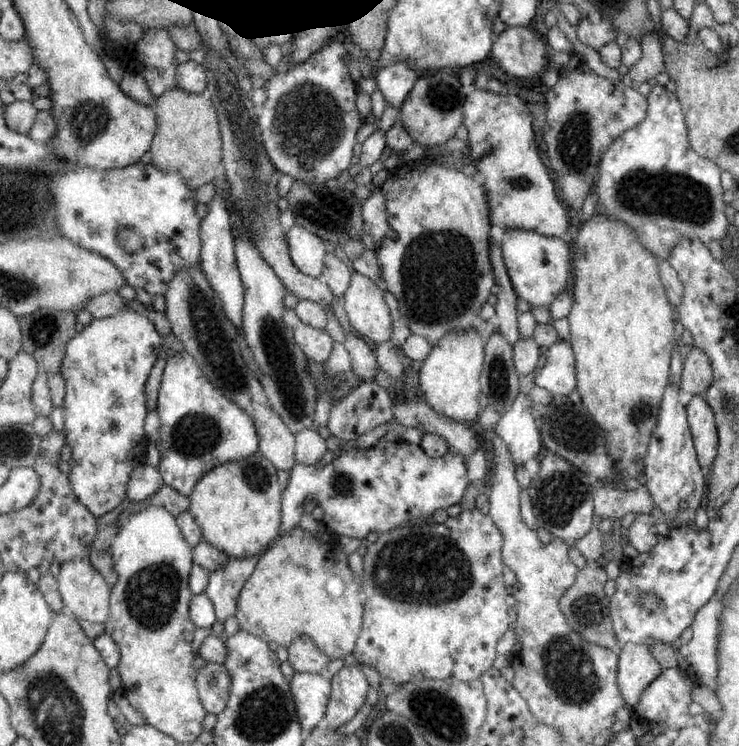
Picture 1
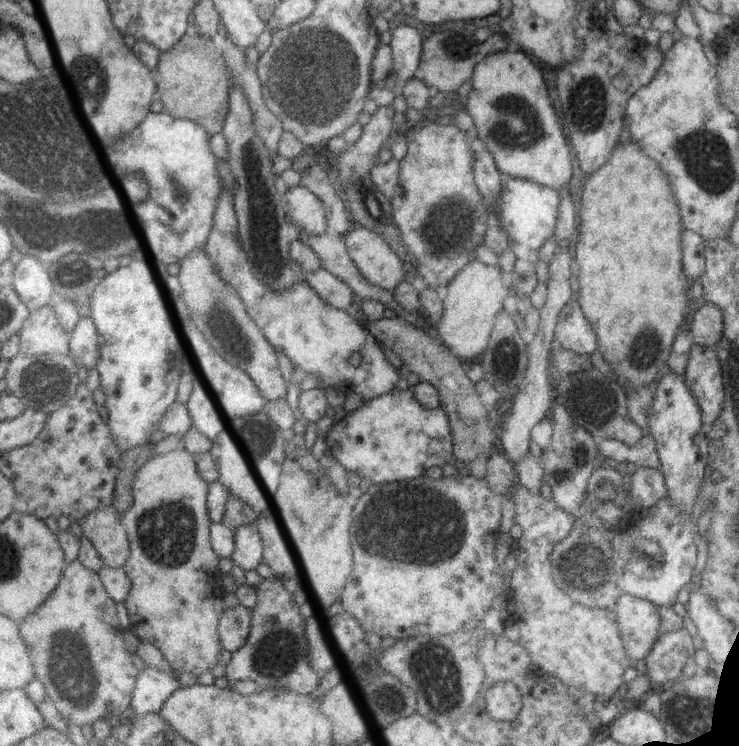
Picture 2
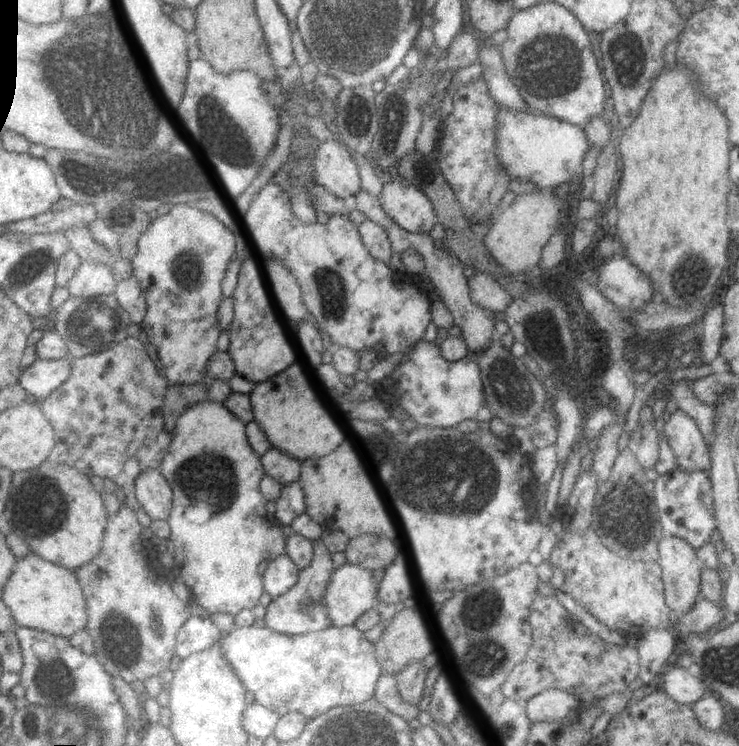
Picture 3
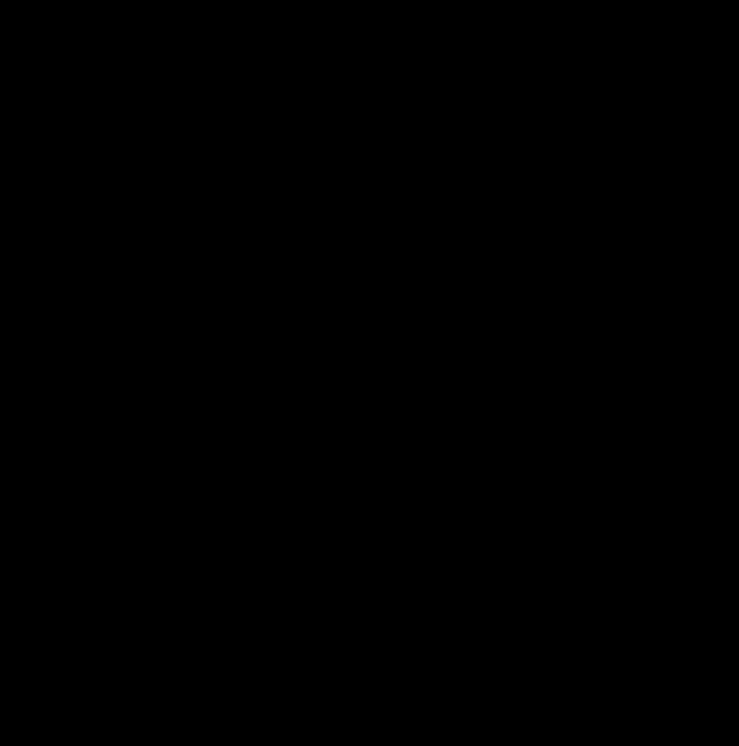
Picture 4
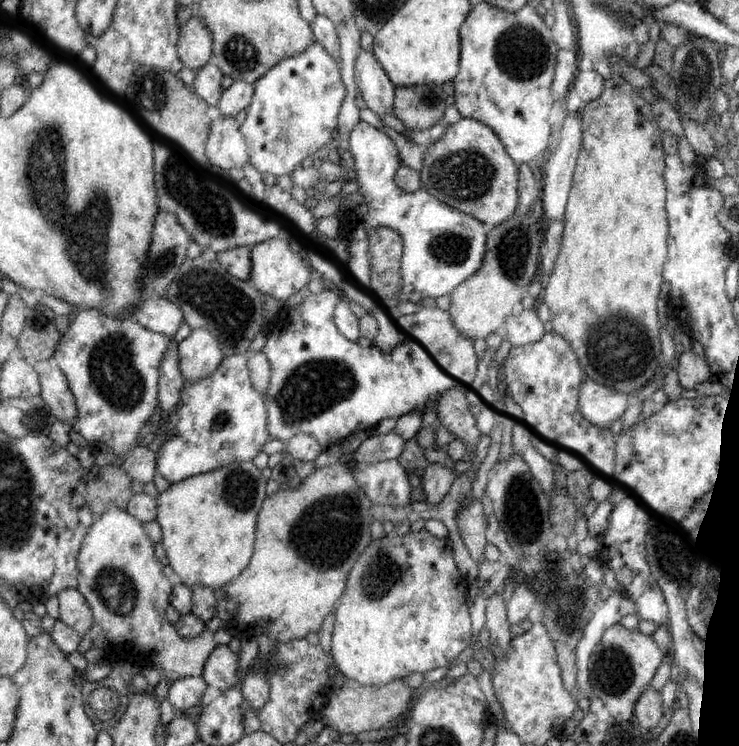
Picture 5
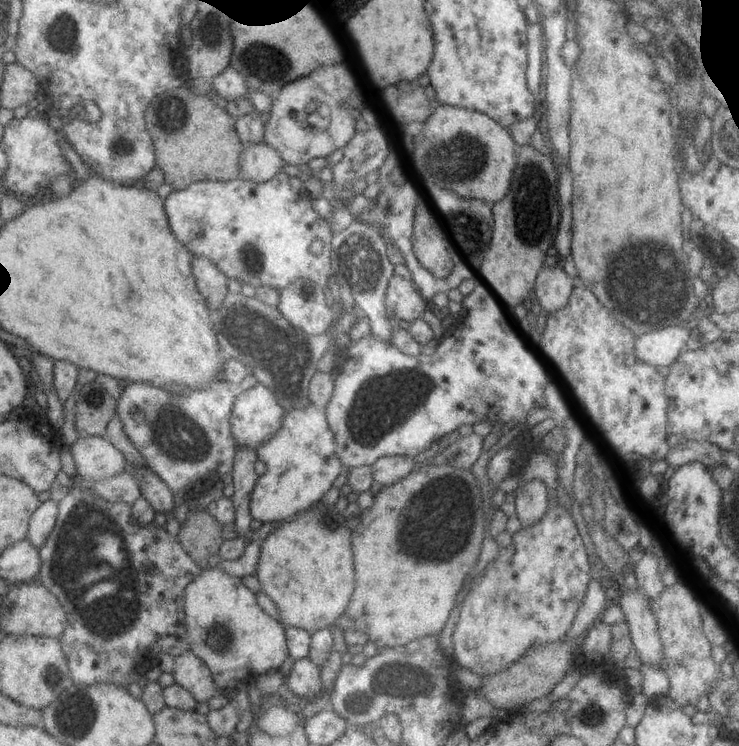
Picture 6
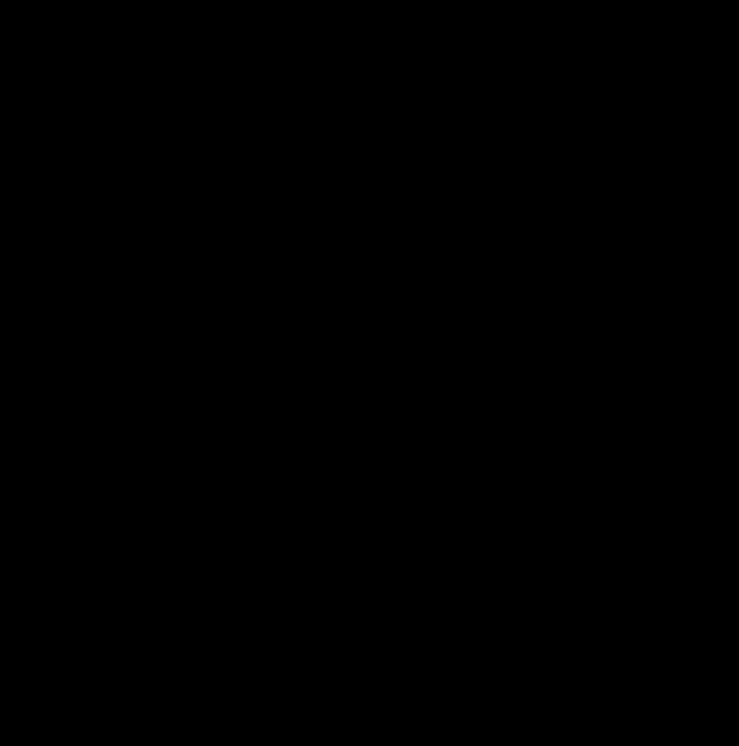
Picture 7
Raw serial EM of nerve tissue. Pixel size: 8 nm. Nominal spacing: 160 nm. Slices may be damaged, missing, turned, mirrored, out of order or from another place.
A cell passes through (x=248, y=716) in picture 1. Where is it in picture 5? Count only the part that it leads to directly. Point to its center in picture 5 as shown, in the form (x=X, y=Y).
(x=183, y=734)

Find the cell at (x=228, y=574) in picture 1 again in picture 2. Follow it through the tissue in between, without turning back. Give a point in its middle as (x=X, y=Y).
(x=250, y=545)

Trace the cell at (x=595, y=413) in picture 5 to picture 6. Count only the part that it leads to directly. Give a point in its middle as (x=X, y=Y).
(x=659, y=348)

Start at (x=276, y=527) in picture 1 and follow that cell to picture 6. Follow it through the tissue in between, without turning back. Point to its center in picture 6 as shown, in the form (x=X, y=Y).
(x=307, y=565)

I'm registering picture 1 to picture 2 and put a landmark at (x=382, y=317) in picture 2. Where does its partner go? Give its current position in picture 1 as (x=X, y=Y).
(x=379, y=367)

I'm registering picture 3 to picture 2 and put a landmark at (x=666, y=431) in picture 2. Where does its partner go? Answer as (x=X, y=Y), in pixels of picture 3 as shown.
(x=708, y=379)

